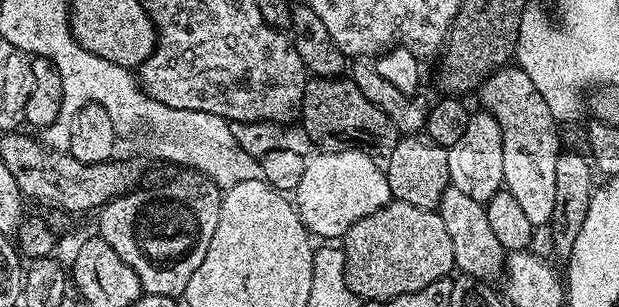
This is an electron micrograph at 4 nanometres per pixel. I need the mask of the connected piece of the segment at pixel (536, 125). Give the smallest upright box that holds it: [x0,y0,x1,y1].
[477,65,560,227]

